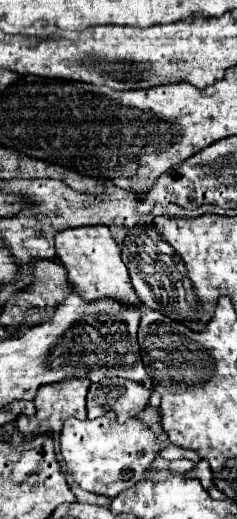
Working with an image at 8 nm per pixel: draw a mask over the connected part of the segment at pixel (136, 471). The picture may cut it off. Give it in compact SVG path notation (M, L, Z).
M106 413L94 421L80 421L74 417L66 419L60 433L60 451L68 465L68 473L82 489L114 499L118 493L146 479L146 471L152 467L160 451L160 443L142 419L118 423L116 413Z

